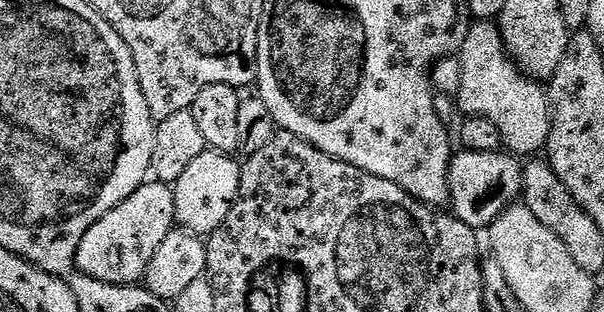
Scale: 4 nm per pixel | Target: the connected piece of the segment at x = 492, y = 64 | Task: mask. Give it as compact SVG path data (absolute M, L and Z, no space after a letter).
M476 21L473 22L472 28L466 33L466 41L461 45L458 58L462 65L462 85L460 86L460 94L458 96L458 107L465 116L473 115L474 117L486 117L498 129L498 133L502 133L502 141L504 147L511 154L517 157L536 157L541 154L548 146L548 138L550 137L550 129L552 128L552 106L548 104L548 92L537 80L531 79L529 75L525 75L516 62L508 55L508 51L504 47L504 39L500 36L500 28L492 21Z

